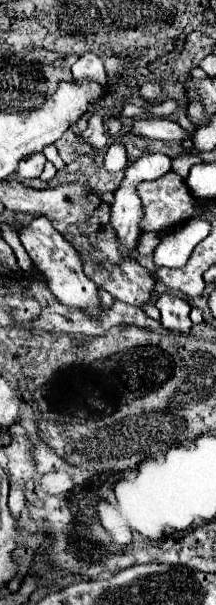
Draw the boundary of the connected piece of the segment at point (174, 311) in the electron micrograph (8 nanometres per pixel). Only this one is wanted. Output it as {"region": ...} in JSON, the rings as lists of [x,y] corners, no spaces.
{"region":[[[164,294],[164,296],[160,296],[158,300],[156,300],[156,306],[158,306],[158,310],[160,310],[160,314],[162,314],[162,326],[166,328],[166,330],[174,330],[174,332],[184,332],[184,334],[188,334],[190,332],[190,328],[192,328],[192,320],[190,320],[190,306],[188,306],[188,302],[184,302],[182,298],[178,298],[178,296],[168,296],[168,294]]]}

